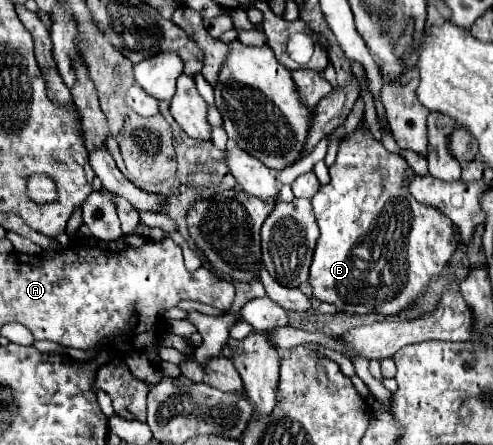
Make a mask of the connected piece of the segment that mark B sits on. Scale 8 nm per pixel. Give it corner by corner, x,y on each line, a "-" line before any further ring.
362,124
340,142
336,162
330,166
330,182
320,186
318,194
312,198
312,208
320,228
320,238
310,266
314,298
330,302
342,312
378,312
384,316
398,316
408,312
416,300
426,294
428,284
444,274
458,246
454,238
454,224
440,214
438,208
418,202
408,192
414,176
416,174
408,166
406,158
388,152
382,142
372,136
370,128

